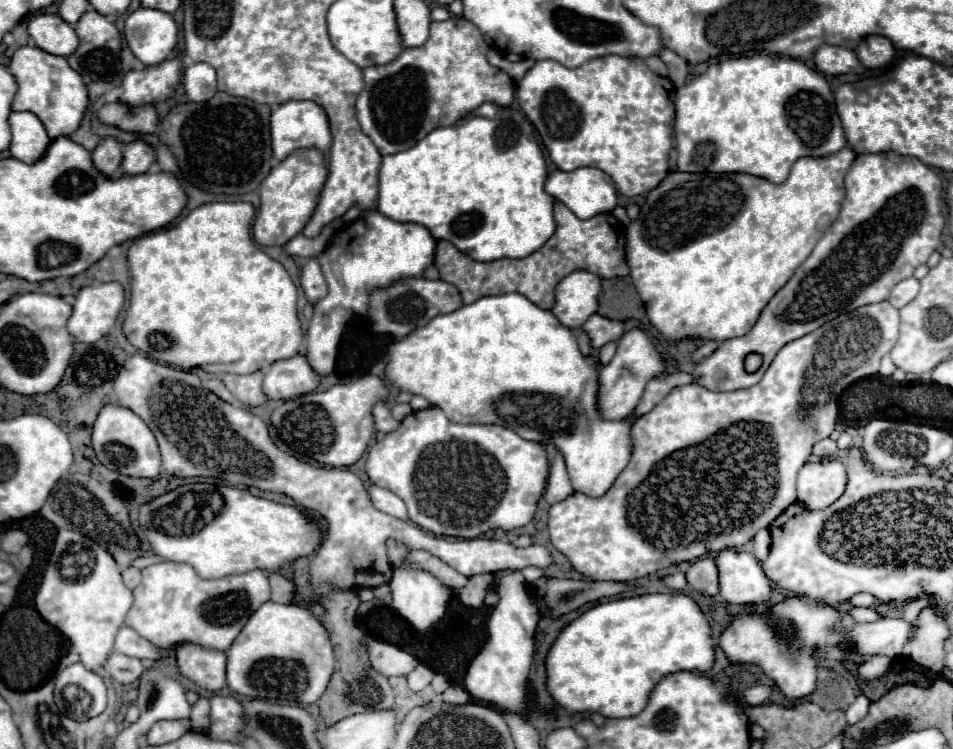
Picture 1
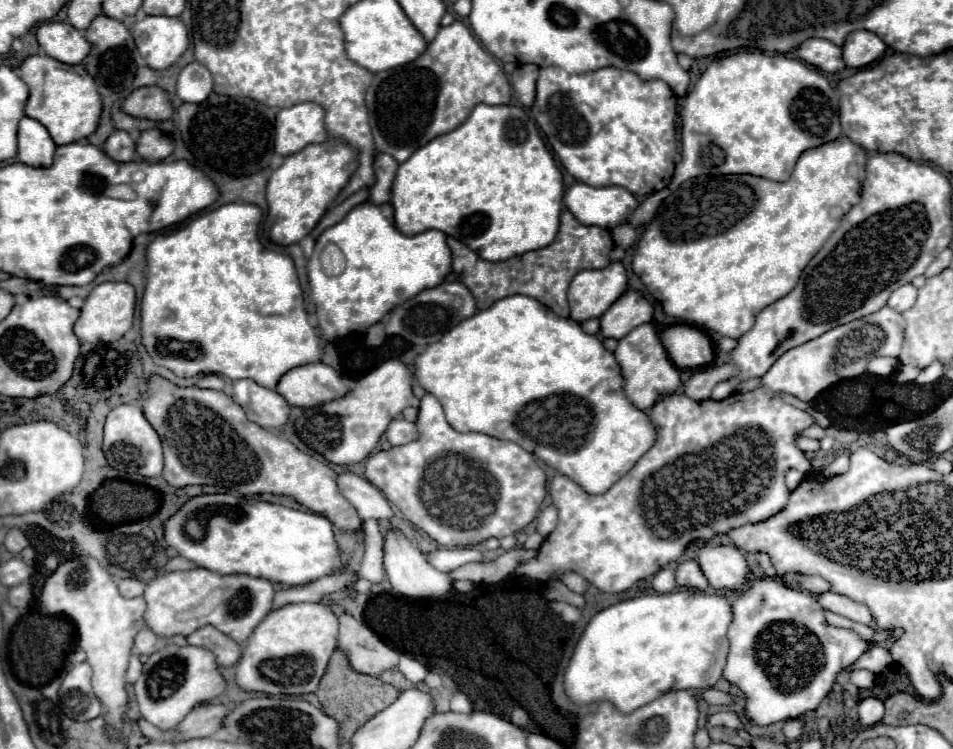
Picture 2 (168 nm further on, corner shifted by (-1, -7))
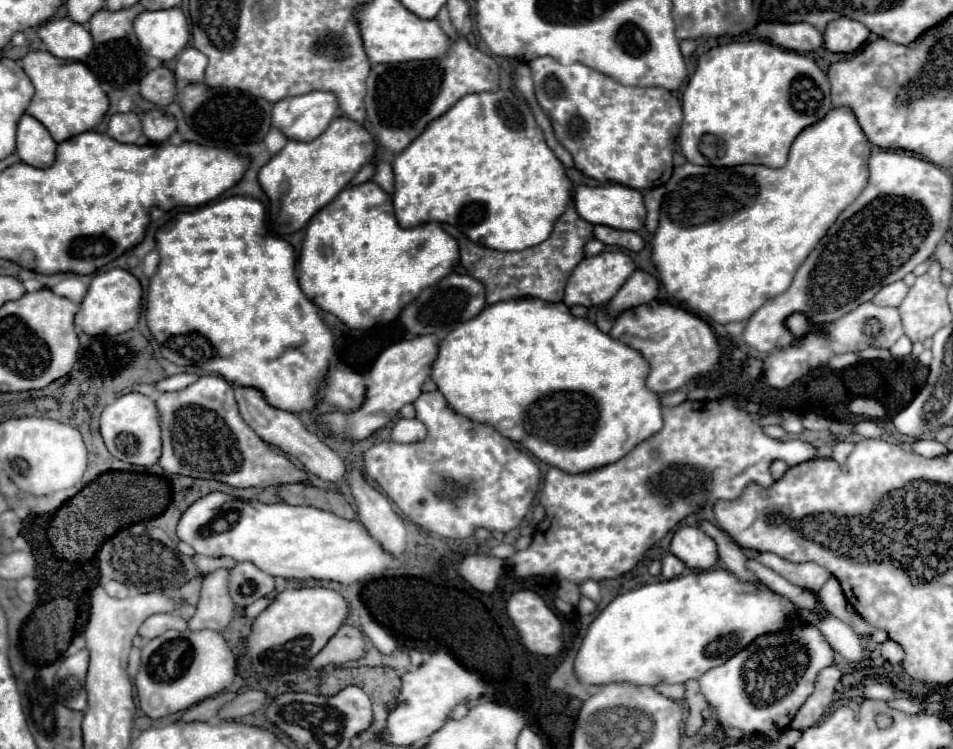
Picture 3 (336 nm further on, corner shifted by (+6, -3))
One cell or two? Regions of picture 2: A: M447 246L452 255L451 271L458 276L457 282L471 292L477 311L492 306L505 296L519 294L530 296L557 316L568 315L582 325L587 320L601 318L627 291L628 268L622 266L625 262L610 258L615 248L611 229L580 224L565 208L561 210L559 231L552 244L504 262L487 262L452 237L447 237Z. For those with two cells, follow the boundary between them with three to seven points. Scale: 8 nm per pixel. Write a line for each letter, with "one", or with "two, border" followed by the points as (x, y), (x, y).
A: two, border (613, 261), (607, 266), (598, 269), (582, 269), (572, 278), (566, 290), (568, 314)

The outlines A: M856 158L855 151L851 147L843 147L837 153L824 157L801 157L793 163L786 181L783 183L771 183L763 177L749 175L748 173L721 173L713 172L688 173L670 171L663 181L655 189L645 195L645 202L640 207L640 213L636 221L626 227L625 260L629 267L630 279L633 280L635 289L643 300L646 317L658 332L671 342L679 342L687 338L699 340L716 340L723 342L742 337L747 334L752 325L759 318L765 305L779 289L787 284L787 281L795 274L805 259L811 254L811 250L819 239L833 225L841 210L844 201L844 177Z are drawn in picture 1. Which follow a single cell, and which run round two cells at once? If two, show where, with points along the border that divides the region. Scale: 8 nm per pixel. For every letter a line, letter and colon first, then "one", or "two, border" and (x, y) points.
A: one

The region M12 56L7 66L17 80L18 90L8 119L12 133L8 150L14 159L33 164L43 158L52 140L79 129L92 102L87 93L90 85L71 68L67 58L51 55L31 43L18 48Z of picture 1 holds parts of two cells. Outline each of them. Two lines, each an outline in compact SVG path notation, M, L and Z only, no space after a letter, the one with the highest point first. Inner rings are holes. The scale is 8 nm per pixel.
M31 43L18 48L7 62L11 74L18 84L12 112L29 111L34 113L47 130L52 140L57 137L70 136L81 126L86 110L90 109L92 98L89 100L84 77L72 69L67 58L51 55Z
M29 111L11 112L8 120L12 133L8 150L12 157L28 164L42 159L52 139L39 117Z

